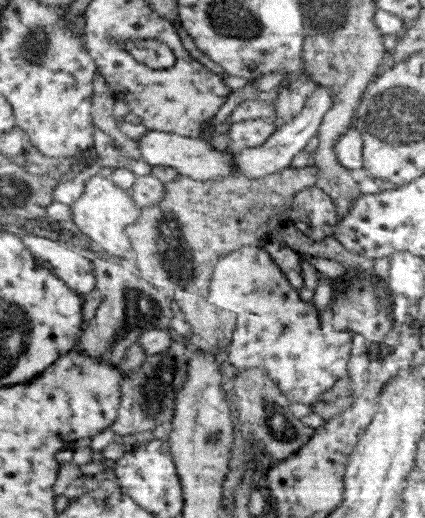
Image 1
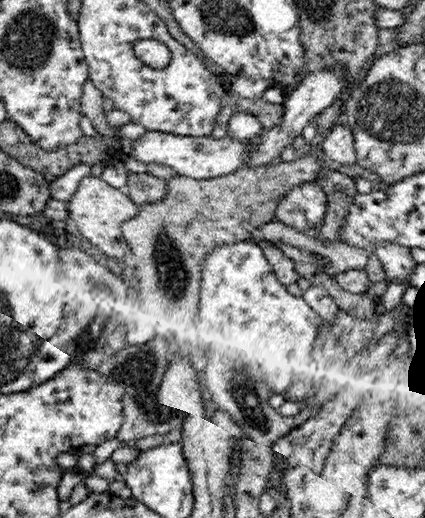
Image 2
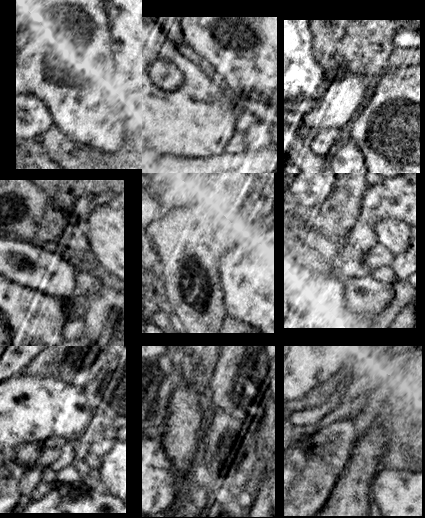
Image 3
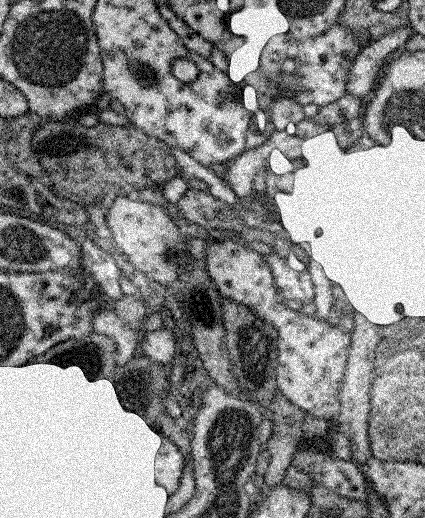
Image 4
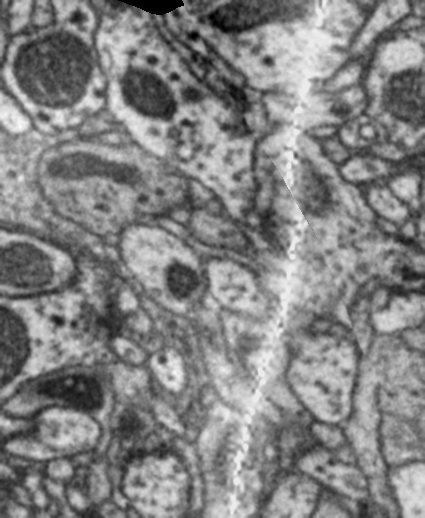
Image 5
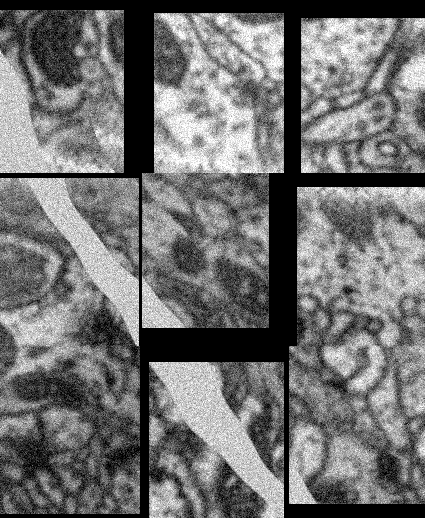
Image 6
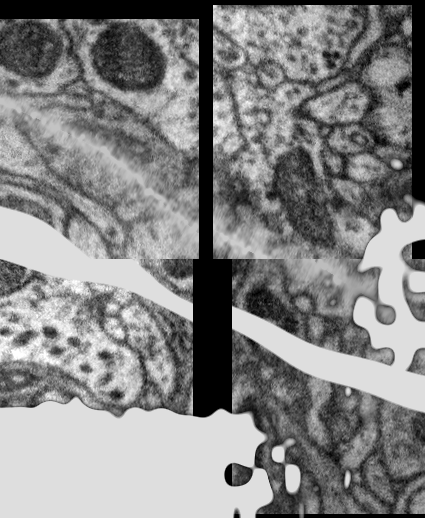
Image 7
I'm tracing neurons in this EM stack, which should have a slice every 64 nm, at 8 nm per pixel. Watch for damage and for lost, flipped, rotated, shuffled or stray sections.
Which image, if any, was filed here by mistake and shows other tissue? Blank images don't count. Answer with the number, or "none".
none

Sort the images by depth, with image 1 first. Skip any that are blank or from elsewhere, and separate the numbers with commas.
1, 2, 3, 4, 5, 6, 7

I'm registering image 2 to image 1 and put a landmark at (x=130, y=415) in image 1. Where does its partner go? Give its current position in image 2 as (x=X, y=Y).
(x=137, y=419)

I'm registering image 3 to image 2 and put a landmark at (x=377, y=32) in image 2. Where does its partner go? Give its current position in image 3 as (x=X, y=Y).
(x=387, y=53)

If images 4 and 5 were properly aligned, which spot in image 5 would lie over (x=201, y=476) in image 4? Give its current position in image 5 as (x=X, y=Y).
(x=209, y=499)

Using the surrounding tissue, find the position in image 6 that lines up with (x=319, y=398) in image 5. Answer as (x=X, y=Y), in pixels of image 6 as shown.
(x=337, y=353)

